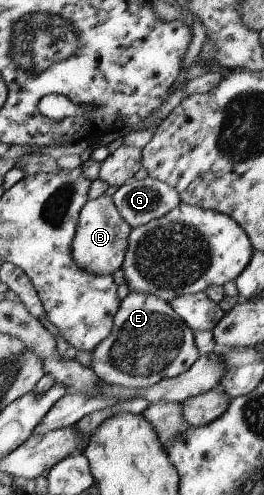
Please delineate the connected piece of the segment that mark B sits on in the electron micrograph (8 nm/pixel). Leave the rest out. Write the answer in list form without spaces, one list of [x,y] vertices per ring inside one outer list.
[[[102,194],[93,200],[88,200],[80,208],[74,237],[72,237],[71,254],[76,267],[92,275],[112,275],[121,268],[128,235],[131,227],[120,217],[112,203],[112,198]]]

